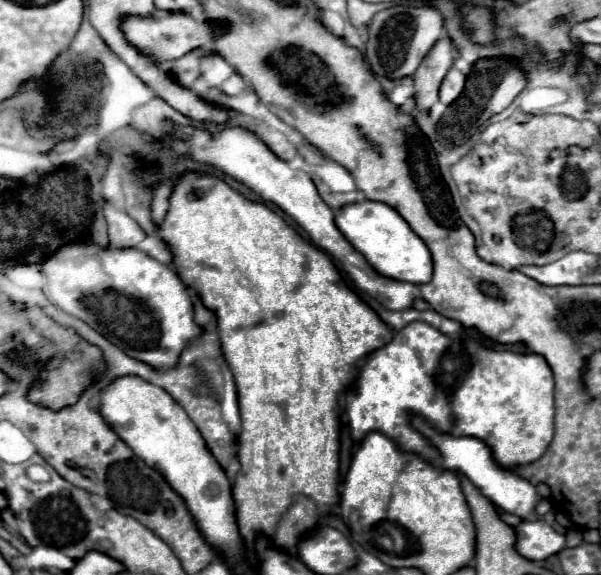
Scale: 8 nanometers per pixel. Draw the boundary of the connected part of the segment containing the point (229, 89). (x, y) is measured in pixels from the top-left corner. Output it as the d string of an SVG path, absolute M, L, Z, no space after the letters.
M234 73L230 79L226 79L224 83L222 83L222 87L220 87L226 95L240 95L242 91L246 91L246 83L244 83L244 79L238 75L238 73Z

